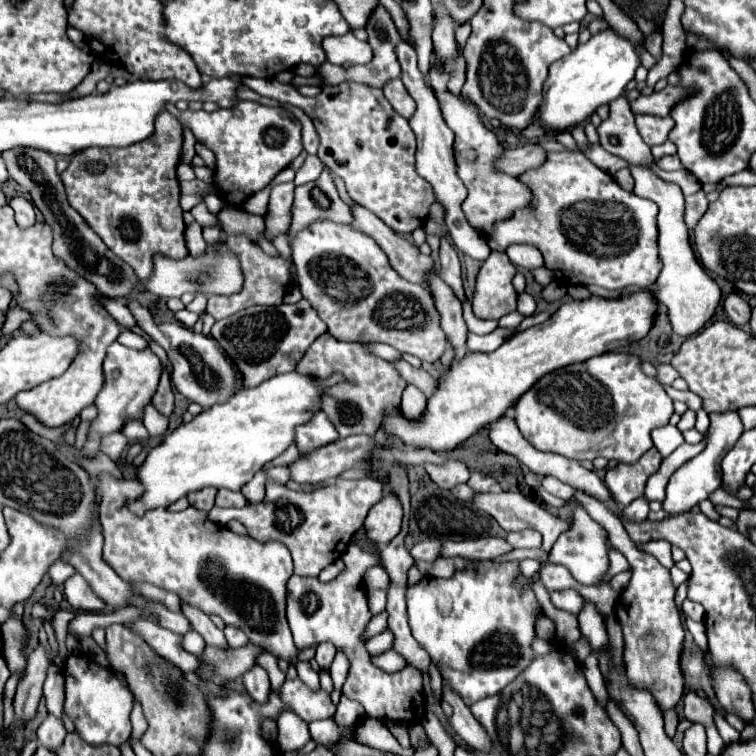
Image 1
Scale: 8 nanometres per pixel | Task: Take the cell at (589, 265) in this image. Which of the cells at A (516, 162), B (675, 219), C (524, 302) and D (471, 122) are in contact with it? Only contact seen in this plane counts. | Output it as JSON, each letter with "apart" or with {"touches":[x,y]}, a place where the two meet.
{"A":{"touches":[534,167]},"B":{"touches":[657,231]},"C":"apart","D":{"touches":[516,209]}}

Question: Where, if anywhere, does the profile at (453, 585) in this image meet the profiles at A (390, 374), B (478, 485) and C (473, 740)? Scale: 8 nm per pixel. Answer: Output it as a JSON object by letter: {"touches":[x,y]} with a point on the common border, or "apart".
{"A":"apart","B":"apart","C":{"touches":[457,694]}}

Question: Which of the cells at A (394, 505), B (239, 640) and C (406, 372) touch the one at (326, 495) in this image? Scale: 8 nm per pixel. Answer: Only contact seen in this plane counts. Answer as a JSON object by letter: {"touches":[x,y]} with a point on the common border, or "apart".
{"A":{"touches":[372,507]},"B":"apart","C":"apart"}

